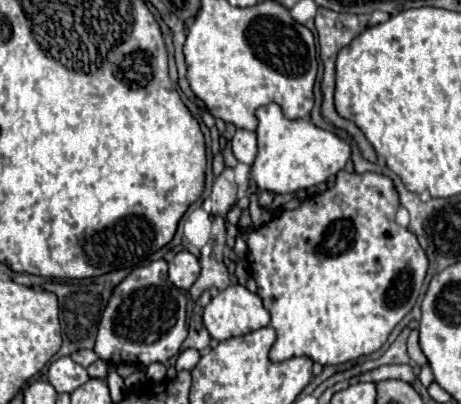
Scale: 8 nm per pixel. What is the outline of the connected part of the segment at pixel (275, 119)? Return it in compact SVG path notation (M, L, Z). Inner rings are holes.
M276 104L258 108L256 118L258 154L252 164L252 180L262 192L288 194L316 186L340 172L350 158L350 146L336 134L322 130L308 120L288 120Z

